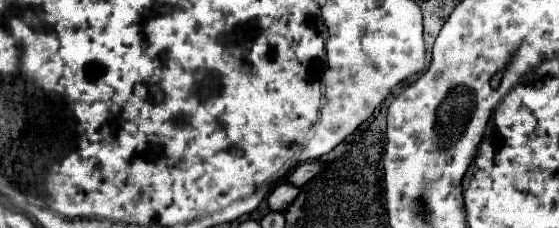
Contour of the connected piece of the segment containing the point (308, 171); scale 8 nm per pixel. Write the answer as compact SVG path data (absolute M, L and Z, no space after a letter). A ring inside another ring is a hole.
M309 161L309 163L301 163L291 175L289 175L289 183L293 183L295 187L303 187L309 179L313 179L317 173L321 171L321 165L319 163L313 163L313 161Z

